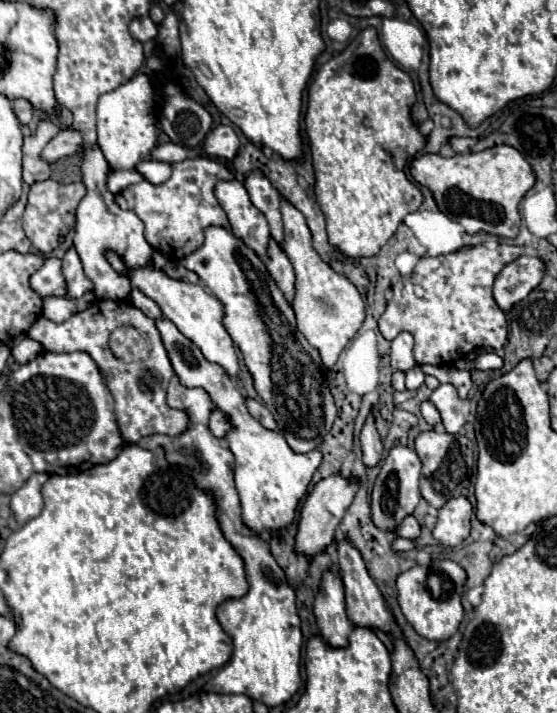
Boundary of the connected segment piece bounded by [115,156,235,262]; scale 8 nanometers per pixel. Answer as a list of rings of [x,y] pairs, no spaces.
[[[197,156],[187,158],[183,162],[171,164],[173,174],[163,184],[151,184],[141,180],[137,184],[127,186],[119,194],[115,194],[115,202],[123,210],[135,212],[145,224],[145,238],[147,242],[165,254],[167,260],[179,262],[185,256],[193,254],[205,242],[205,230],[211,226],[231,228],[225,210],[219,206],[213,190],[221,180],[233,180],[233,172],[223,166],[219,160],[211,156]]]

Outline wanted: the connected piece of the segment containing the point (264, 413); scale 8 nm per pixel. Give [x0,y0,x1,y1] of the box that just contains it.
[247,400,277,430]

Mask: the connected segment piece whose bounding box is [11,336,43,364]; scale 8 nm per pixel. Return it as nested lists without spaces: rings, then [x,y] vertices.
[[[25,336],[11,352],[13,352],[13,356],[15,356],[15,360],[17,360],[19,364],[25,364],[25,362],[31,362],[41,350],[43,350],[43,346],[41,346],[37,340]]]

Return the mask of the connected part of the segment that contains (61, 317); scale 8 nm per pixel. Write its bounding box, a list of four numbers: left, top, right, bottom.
[43,292,95,322]

